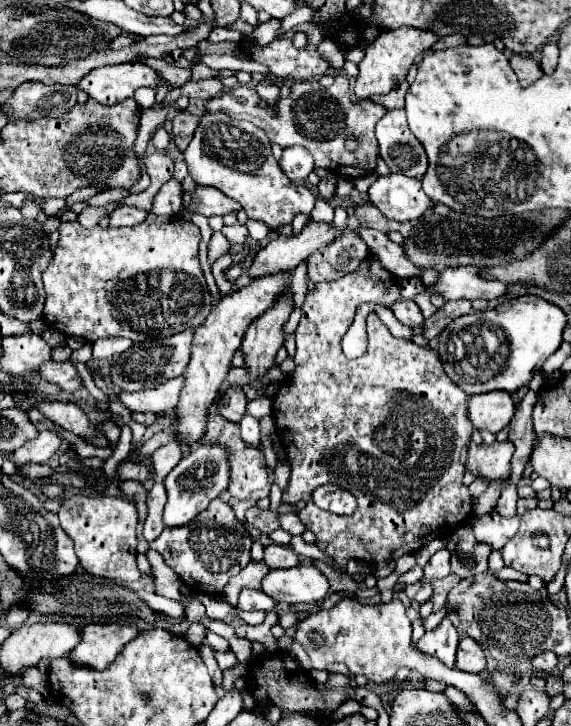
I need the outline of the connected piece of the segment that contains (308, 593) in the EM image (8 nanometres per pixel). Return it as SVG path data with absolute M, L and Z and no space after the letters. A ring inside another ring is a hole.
M301 563L293 569L273 569L263 579L263 591L277 603L319 603L327 597L329 581L315 567Z

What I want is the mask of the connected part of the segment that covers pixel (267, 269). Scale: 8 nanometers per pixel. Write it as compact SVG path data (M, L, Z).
M315 221L309 227L305 227L299 235L291 237L279 235L279 239L271 241L255 255L251 267L247 269L247 277L257 279L281 271L293 271L311 253L329 245L333 237L335 237L333 225Z

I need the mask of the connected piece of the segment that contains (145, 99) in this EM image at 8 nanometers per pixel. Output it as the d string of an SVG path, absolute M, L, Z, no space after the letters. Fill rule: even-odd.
M141 87L137 91L137 97L135 101L145 109L145 107L153 107L155 105L155 91L151 87Z

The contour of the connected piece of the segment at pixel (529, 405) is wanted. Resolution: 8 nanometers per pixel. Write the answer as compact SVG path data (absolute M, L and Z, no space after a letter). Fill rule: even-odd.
M527 391L527 395L519 403L519 407L509 423L509 441L515 445L515 453L511 459L511 478L513 478L514 484L518 484L521 480L523 469L531 455L531 447L535 443L533 421L531 421L531 411L533 411L535 403L537 403L537 393Z

